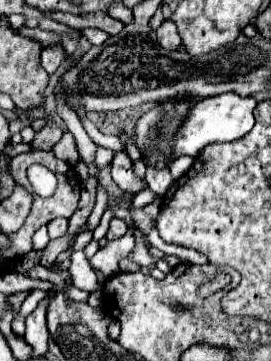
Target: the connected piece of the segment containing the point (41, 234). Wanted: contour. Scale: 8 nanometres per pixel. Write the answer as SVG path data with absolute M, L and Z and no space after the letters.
M46 226L40 227L33 236L33 250L44 249L49 243L50 238L48 235L48 230Z

